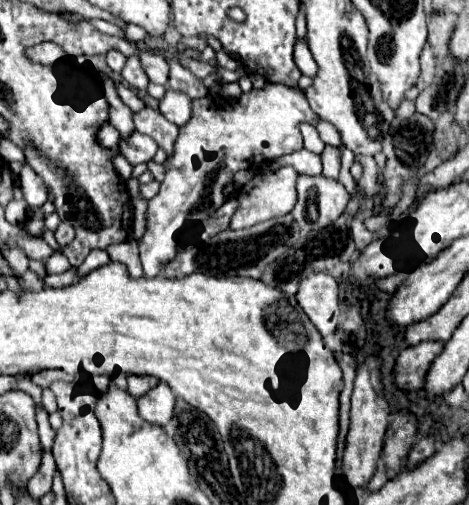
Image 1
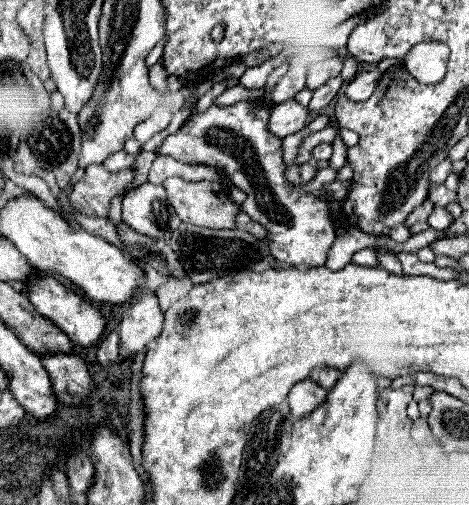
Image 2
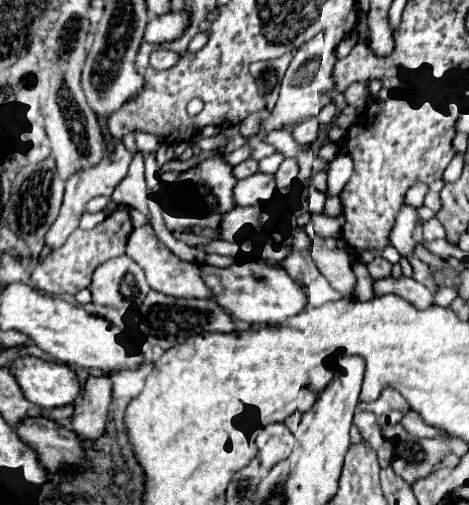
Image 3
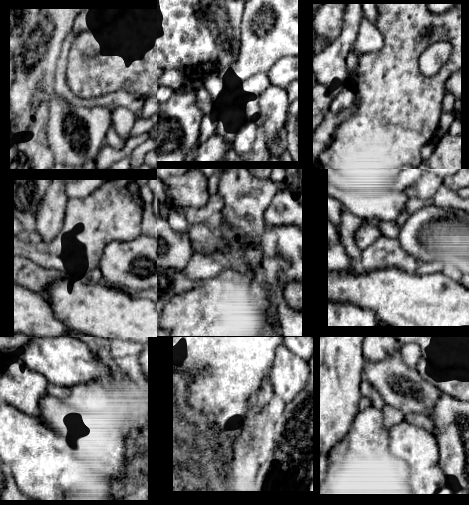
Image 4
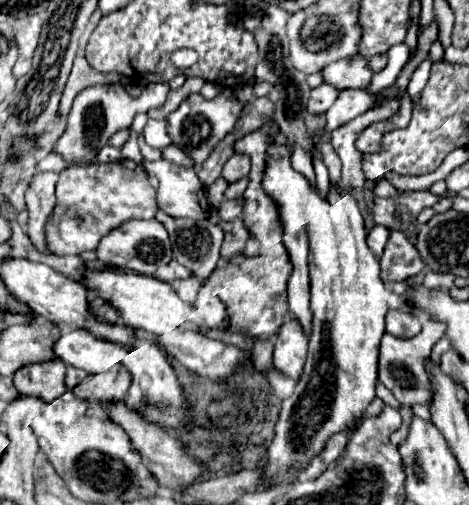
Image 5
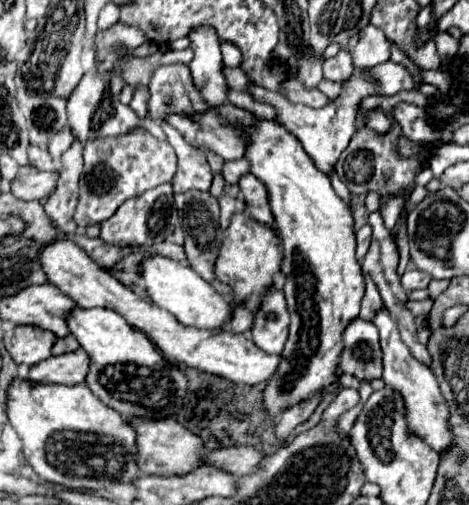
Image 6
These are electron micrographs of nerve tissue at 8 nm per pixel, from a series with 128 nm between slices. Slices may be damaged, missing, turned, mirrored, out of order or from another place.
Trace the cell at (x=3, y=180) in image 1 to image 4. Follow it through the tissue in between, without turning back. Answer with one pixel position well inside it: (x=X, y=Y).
(x=453, y=158)

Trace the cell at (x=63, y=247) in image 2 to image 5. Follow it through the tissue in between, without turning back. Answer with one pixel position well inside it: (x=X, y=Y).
(x=146, y=303)

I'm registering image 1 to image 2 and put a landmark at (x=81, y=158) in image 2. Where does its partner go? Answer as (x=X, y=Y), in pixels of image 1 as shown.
(x=387, y=158)

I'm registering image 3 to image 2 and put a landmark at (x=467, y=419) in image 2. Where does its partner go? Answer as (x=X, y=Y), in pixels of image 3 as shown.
(x=435, y=461)

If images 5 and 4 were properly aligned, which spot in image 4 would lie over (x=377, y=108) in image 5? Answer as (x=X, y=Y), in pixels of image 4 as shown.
(x=333, y=108)

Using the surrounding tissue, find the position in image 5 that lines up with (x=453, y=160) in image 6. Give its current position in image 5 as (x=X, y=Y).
(x=459, y=173)

